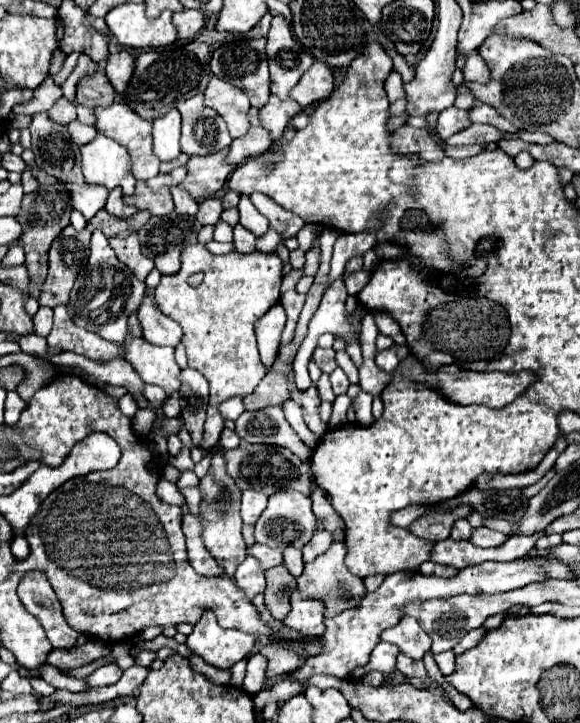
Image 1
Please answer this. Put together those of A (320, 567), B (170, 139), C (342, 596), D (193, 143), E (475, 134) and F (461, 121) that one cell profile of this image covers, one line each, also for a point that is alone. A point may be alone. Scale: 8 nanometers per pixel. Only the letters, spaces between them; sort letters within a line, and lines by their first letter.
A C
B
D
E
F

